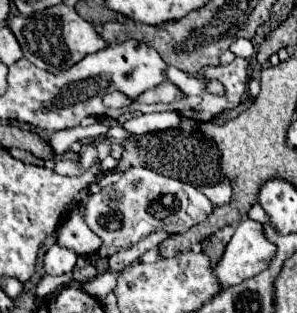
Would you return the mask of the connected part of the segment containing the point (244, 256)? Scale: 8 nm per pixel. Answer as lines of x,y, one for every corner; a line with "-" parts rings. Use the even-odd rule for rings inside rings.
246,219
226,245
222,259
214,267
214,277
222,289
228,289
264,271
274,253
276,247
264,239
262,225

